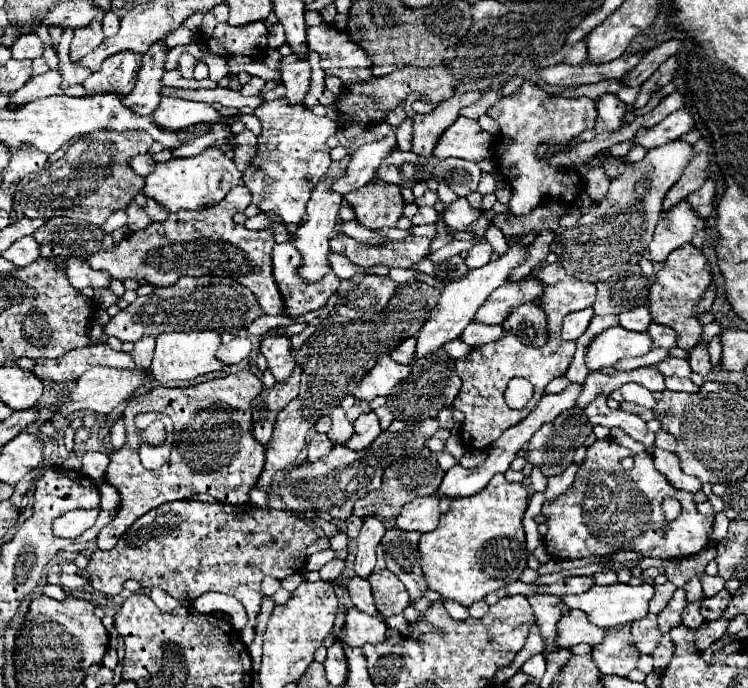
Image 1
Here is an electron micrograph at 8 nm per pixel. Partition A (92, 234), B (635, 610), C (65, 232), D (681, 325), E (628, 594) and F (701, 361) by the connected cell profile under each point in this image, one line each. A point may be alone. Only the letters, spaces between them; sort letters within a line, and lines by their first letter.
A C
B E
D
F

